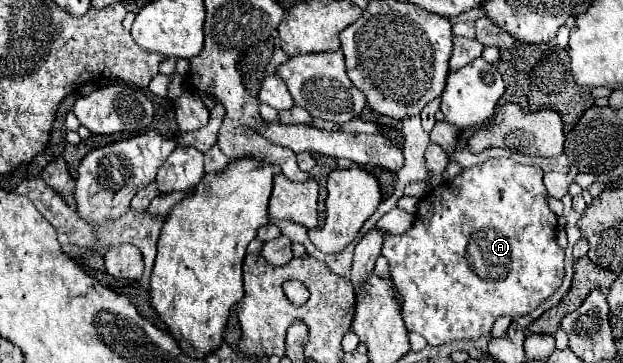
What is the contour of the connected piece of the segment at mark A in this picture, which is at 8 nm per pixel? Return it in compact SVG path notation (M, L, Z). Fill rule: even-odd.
M490 158L478 166L464 168L454 180L432 188L428 192L428 196L424 196L420 200L420 204L416 208L416 220L410 226L410 230L406 230L404 234L384 232L382 256L388 260L392 282L404 298L402 318L404 318L404 324L410 332L418 332L420 336L424 336L430 346L442 346L442 344L450 344L450 342L458 342L458 340L478 340L480 336L490 334L496 318L500 318L500 316L508 316L508 318L526 316L526 314L534 312L544 300L548 300L558 290L558 286L564 280L564 250L556 242L558 220L554 220L554 212L548 208L548 202L546 202L548 192L544 188L542 174L544 172L538 166L526 166L526 164L520 164L512 158Z

